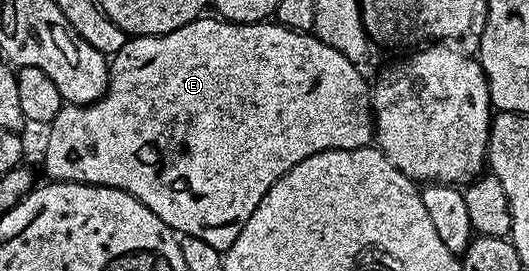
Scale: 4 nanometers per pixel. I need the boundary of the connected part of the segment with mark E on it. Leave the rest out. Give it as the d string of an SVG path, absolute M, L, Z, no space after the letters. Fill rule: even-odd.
M202 16L196 18L191 24L183 24L183 28L175 28L175 32L167 32L166 34L146 34L144 36L130 37L124 44L121 51L112 55L109 63L109 89L106 90L105 96L100 98L98 102L93 102L90 106L70 106L62 105L61 110L53 117L53 121L48 123L49 139L45 142L45 178L54 182L82 182L83 184L91 184L92 186L110 186L116 190L127 192L131 196L135 196L147 208L151 208L151 212L155 212L155 216L159 216L159 220L163 220L163 224L167 224L178 235L186 238L198 238L199 240L207 240L207 244L211 244L211 248L219 251L227 251L231 248L231 244L235 244L235 240L239 236L239 232L243 232L243 224L247 224L247 220L251 220L251 212L255 212L255 208L259 208L259 200L263 200L263 196L267 196L267 192L276 182L287 172L291 172L291 168L295 168L295 164L299 164L303 160L307 160L307 156L313 156L324 150L354 150L360 146L368 146L374 141L375 131L373 129L373 100L371 97L371 86L361 75L362 67L356 62L347 60L341 52L335 52L335 48L331 48L329 44L323 44L323 40L319 40L316 34L306 32L304 30L292 30L286 26L281 26L276 20L266 20L263 22L226 22L220 16Z

